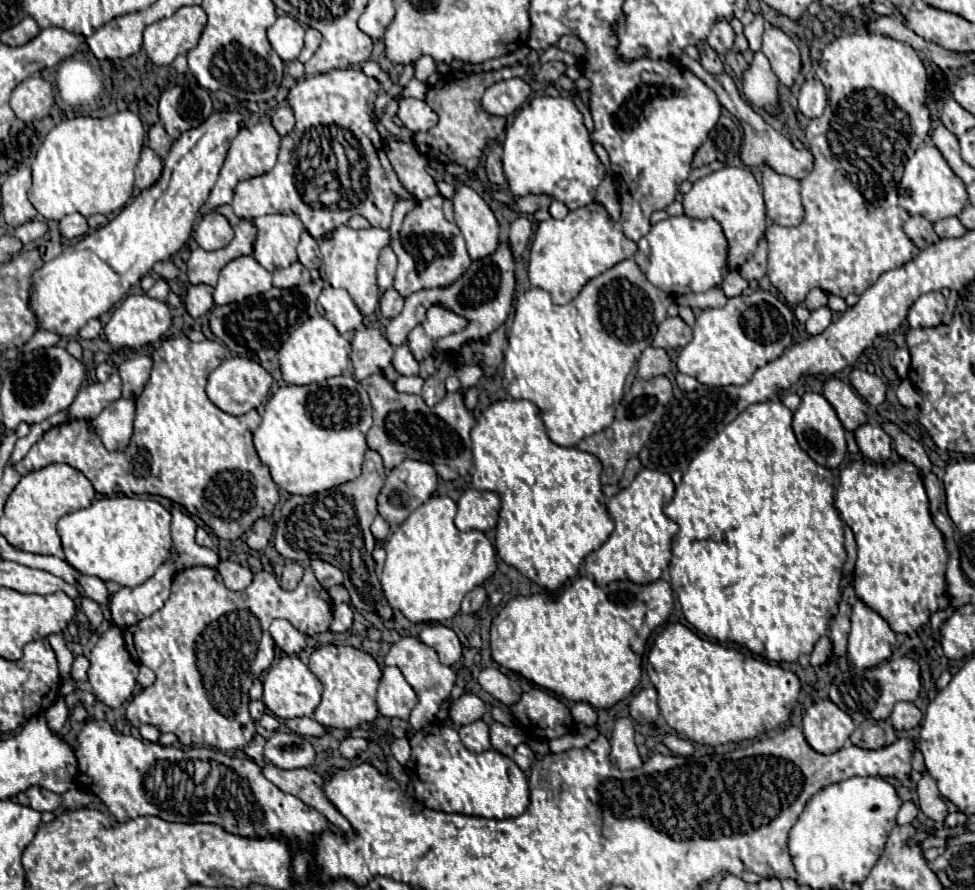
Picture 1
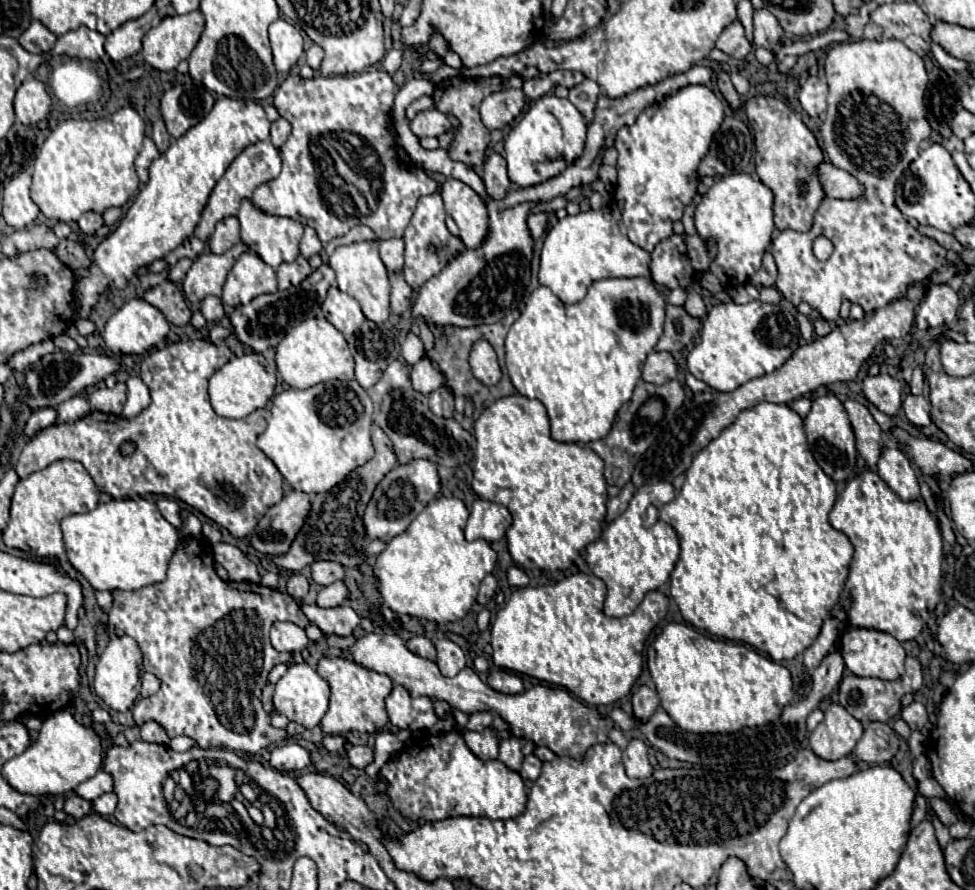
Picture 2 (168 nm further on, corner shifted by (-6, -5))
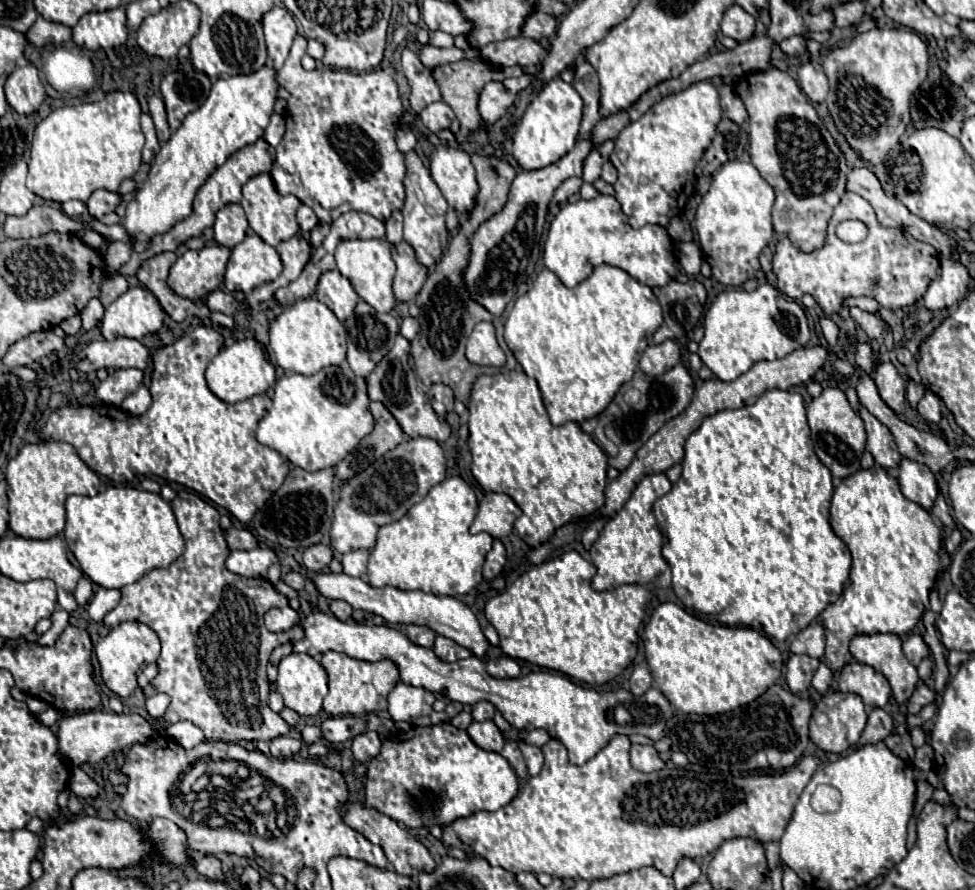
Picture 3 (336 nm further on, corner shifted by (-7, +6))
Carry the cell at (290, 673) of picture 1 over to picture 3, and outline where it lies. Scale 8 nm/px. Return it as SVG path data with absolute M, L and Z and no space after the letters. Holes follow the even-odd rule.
M291 653L279 663L275 691L283 695L285 705L299 715L317 715L327 695L325 669L305 653Z

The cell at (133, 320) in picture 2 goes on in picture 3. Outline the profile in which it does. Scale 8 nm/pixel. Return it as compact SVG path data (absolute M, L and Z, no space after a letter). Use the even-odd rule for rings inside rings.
M133 287L105 309L101 333L107 341L117 337L143 339L145 335L157 333L163 321L165 311L157 297L145 287Z

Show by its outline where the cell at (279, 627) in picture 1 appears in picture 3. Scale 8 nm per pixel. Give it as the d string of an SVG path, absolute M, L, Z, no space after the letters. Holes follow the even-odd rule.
M285 607L285 609L269 609L265 613L265 627L273 633L279 633L279 631L287 631L291 629L293 625L297 625L301 621L299 613L293 611L291 607Z

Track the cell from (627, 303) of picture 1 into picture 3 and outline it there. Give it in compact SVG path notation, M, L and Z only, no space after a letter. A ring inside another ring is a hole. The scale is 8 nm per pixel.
M599 265L583 283L573 289L567 289L555 273L543 269L533 287L515 301L505 321L503 339L513 351L515 359L521 363L527 377L533 377L539 383L551 423L583 423L599 415L599 411L605 411L607 403L611 403L615 397L615 391L619 391L627 379L631 379L645 347L649 345L649 339L661 323L663 311L653 295L653 289L639 283L619 267Z

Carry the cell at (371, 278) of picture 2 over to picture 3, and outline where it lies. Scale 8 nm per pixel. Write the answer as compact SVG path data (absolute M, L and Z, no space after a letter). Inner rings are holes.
M353 239L341 241L335 251L337 269L351 281L357 295L373 309L389 313L395 307L391 283L395 277L395 261L391 257L391 245L385 239Z

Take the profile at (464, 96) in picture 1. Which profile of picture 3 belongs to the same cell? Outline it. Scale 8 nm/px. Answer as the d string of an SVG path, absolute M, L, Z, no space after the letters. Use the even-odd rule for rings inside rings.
M457 61L457 63L447 63L447 65L441 65L441 67L435 67L433 69L433 77L441 89L441 95L443 95L443 101L455 111L457 119L461 121L461 129L459 133L455 135L457 143L465 143L465 139L475 131L479 129L479 125L483 123L481 115L479 115L479 109L477 109L477 99L479 99L479 93L483 89L485 83L493 81L493 79L499 79L503 81L503 73L495 73L491 69L487 69L485 63L479 63L479 61Z

